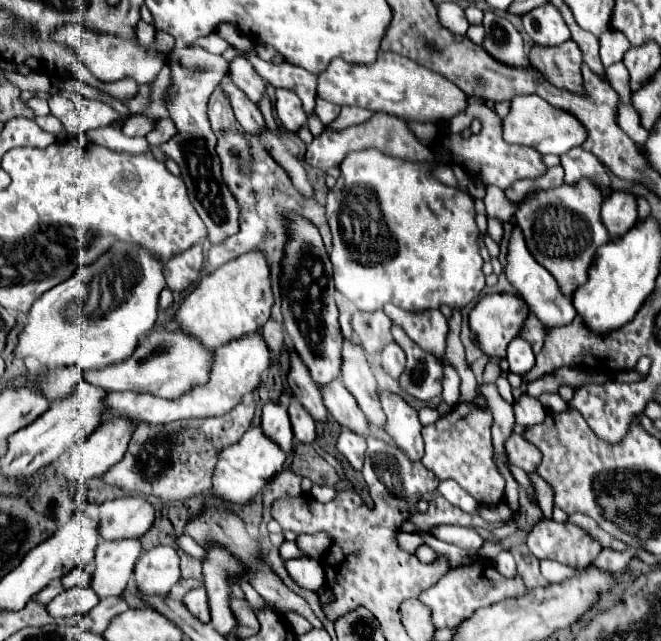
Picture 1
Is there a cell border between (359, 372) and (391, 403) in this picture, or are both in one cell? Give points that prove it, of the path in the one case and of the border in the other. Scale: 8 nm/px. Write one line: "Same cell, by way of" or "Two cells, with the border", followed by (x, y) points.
Two cells, with the border (378, 390), (377, 394), (380, 400), (380, 409), (382, 409), (382, 411), (384, 412), (384, 425), (382, 425), (381, 428)

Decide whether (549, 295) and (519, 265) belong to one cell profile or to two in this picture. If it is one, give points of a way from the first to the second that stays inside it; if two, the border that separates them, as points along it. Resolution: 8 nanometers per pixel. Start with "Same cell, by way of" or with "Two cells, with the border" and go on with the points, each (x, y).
Same cell, by way of (544, 275)

